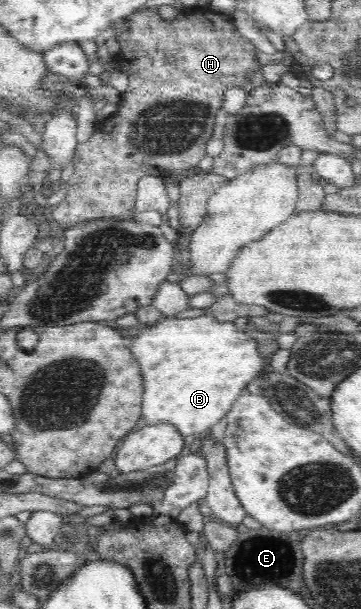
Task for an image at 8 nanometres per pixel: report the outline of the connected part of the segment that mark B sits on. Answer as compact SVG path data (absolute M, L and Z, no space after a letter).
M207 314L193 318L170 316L154 324L141 325L141 330L132 339L134 341L130 349L142 365L142 377L146 385L142 403L145 425L172 424L183 436L208 434L216 423L224 419L234 401L246 393L248 383L257 380L266 369L256 340L245 331L239 331L234 322L218 321Z

